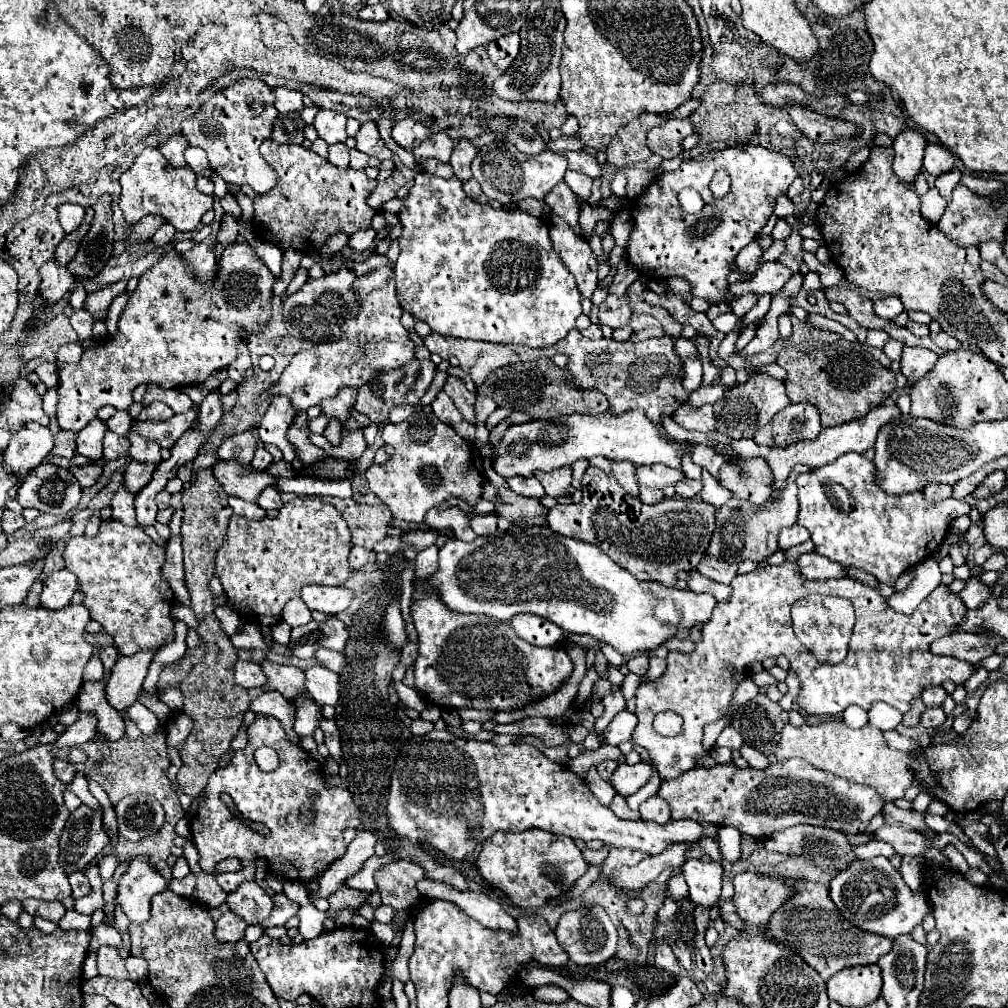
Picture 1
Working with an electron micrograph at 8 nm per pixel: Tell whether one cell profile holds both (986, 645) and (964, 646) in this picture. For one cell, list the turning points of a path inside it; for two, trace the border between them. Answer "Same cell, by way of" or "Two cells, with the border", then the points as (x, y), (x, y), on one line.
Same cell, by way of (966, 645)

